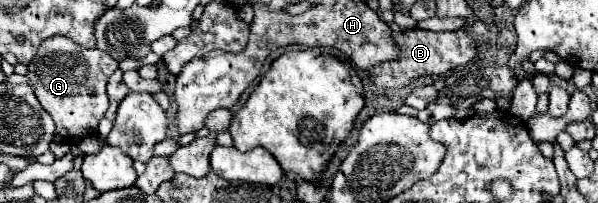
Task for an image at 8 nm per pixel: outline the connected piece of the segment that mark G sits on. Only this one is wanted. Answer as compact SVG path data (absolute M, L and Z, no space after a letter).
M54 36L40 44L34 60L28 64L26 76L38 102L52 116L56 132L64 138L82 138L98 132L98 122L108 108L106 82L116 68L118 62L106 52L100 52L98 48L78 48L74 40Z

